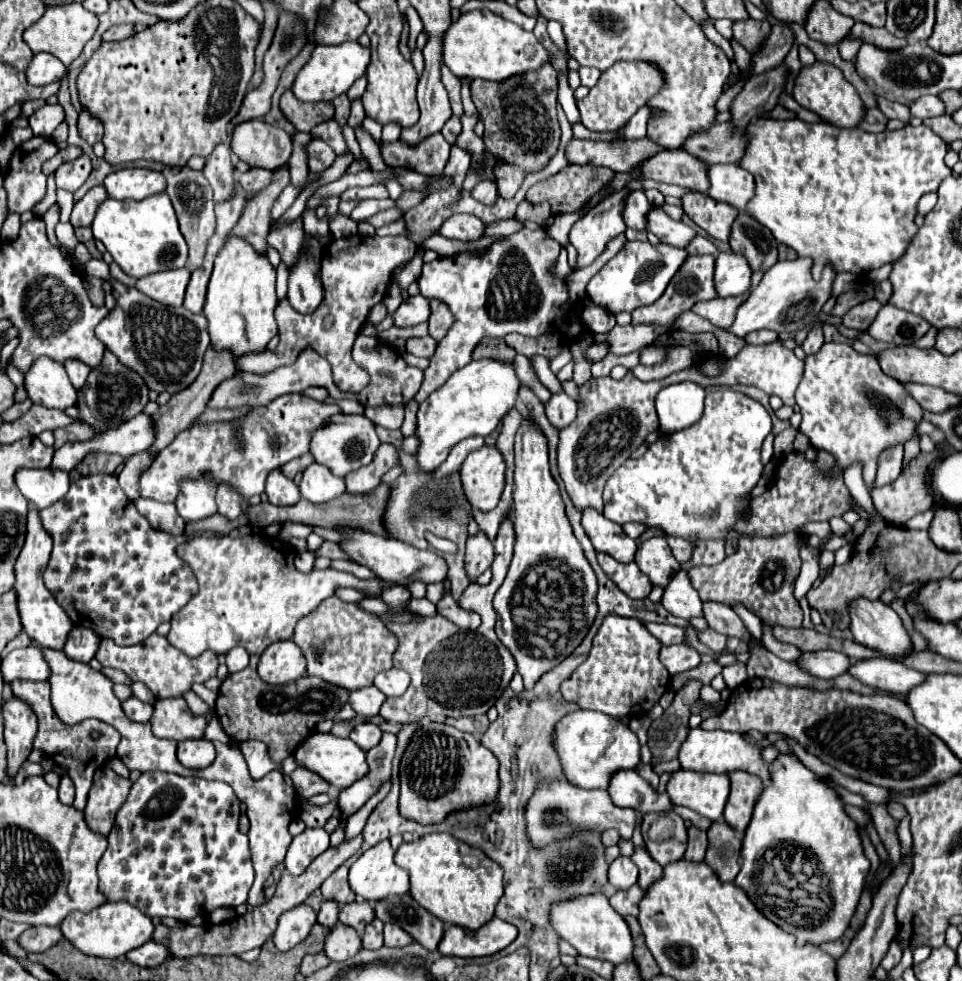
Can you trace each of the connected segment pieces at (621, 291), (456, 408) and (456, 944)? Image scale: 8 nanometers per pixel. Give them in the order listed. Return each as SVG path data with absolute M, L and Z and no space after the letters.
M628 241L624 245L624 251L614 255L590 279L590 283L586 285L588 299L612 315L622 313L622 311L632 313L638 307L652 305L664 293L668 281L680 269L686 255L688 255L686 249L678 249L678 247L672 247L666 243L650 245L650 243L642 243L642 241Z
M494 359L470 361L466 367L452 373L444 387L432 391L428 399L420 403L416 417L416 437L420 441L416 455L418 471L436 469L450 447L472 435L490 435L506 411L514 405L520 381L512 363L500 363Z
M494 917L488 925L478 931L468 931L464 927L450 925L438 945L438 951L448 957L486 957L506 949L518 937L518 929L512 923Z

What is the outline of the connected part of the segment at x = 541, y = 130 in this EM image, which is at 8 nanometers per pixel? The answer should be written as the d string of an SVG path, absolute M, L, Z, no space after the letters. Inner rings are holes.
M542 65L536 73L510 77L502 83L474 79L470 91L472 101L480 111L480 119L486 125L482 137L486 147L506 161L496 167L498 191L502 197L512 197L520 187L524 173L544 167L558 149L560 125L556 119L556 69L552 65Z

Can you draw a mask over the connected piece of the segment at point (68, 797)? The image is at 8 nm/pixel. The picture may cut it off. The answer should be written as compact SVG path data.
M64 775L62 781L60 781L58 795L60 795L60 801L62 801L64 805L72 805L72 801L74 801L74 785L72 785L72 781L70 781L66 775Z

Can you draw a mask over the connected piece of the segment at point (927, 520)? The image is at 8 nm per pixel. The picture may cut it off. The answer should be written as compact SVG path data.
M924 511L916 517L912 517L910 521L906 521L906 525L902 525L904 529L928 529L930 523L932 523L932 517L934 517L934 511Z

